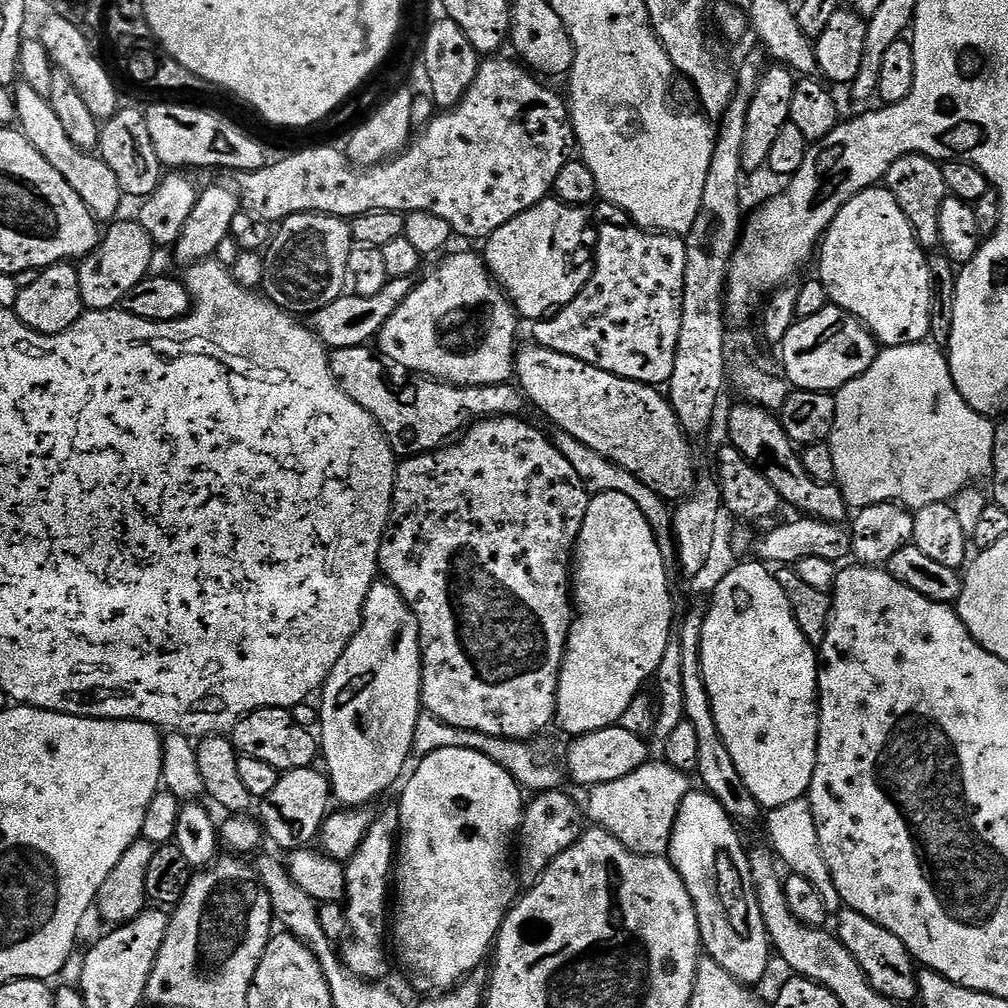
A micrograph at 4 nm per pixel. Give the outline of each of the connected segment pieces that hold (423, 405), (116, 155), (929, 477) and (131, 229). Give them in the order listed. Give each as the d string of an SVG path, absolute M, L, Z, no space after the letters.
M346 346L331 353L332 373L340 381L341 390L366 414L378 422L397 457L421 456L444 447L453 438L472 427L477 420L493 416L520 416L526 408L526 397L515 383L469 388L445 384L422 376L396 370L368 346Z
M121 107L115 116L103 121L100 129L100 147L98 155L101 160L114 170L114 178L118 178L118 186L124 191L125 197L140 196L146 198L160 184L162 179L162 165L158 158L158 150L154 150L154 138L150 138L150 126L148 125L147 115L136 108Z
M925 342L922 344L907 344L906 346L894 346L884 348L877 355L876 360L858 378L846 382L840 391L835 393L836 397L836 421L832 427L830 443L834 454L834 470L836 471L836 484L840 493L846 498L846 502L853 509L869 507L871 504L899 502L909 510L925 508L931 504L943 504L952 502L956 496L965 488L975 485L983 478L992 475L992 455L994 454L994 438L996 437L996 424L989 417L975 412L962 398L958 386L954 386L952 371L948 365L948 357L936 344Z
M124 219L109 223L101 235L100 245L79 261L80 289L85 309L101 312L123 305L126 294L130 294L130 290L134 290L134 286L138 286L138 282L142 282L144 277L153 271L154 245L150 234L142 230L139 219Z

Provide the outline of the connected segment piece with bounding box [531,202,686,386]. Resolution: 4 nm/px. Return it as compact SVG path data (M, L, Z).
M607 202L601 203L595 209L596 216L600 220L612 220L609 224L604 224L600 228L600 233L594 236L594 263L592 266L592 277L586 282L586 286L576 297L564 305L555 314L547 318L535 321L531 325L531 339L535 343L541 344L544 348L554 350L558 354L570 354L570 358L578 358L590 366L598 366L598 370L606 370L618 378L626 378L634 382L642 382L653 386L667 385L668 379L674 374L674 358L678 350L678 338L682 330L682 298L684 297L684 279L686 278L686 246L679 235L666 232L657 232L647 228L639 228L636 224L629 222L627 212L614 207Z

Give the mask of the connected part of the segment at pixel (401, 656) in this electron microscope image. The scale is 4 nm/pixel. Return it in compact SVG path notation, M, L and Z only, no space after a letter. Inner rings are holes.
M377 582L373 584L370 594L364 603L364 617L360 623L360 628L354 634L354 638L350 642L350 646L346 646L346 650L342 654L342 658L338 658L338 662L334 666L334 670L328 675L322 689L322 697L324 701L319 701L320 718L318 721L318 739L322 749L322 760L328 763L326 767L326 775L332 781L332 795L337 801L340 800L345 809L360 810L371 800L376 800L400 775L403 777L404 763L411 757L414 752L416 743L416 729L420 723L420 714L422 711L422 701L420 698L420 623L416 621L416 615L412 612L412 607L404 601L402 594L391 582Z

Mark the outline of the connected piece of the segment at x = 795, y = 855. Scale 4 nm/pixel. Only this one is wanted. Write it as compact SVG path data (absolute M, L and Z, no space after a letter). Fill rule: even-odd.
M807 798L786 802L786 806L771 809L767 816L768 830L772 834L773 840L771 843L774 845L779 863L791 875L808 879L822 894L829 913L839 913L842 905L838 894L838 886L834 886L834 878L830 874L830 865L822 854L822 846L818 840L818 826L814 820L811 802Z

